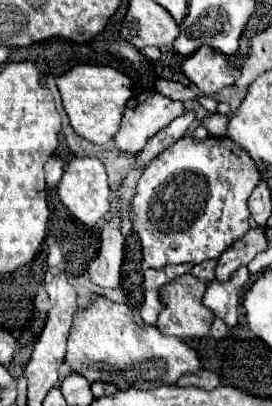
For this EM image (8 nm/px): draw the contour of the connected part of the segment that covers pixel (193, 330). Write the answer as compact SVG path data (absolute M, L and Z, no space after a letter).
M191 273L171 281L171 285L165 285L161 289L161 299L165 303L165 309L161 311L161 315L157 319L157 329L163 335L175 335L181 339L205 337L211 329L211 323L213 323L213 313L201 303L205 289L207 289L207 283L203 283L201 279L195 279Z

